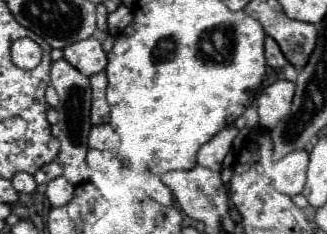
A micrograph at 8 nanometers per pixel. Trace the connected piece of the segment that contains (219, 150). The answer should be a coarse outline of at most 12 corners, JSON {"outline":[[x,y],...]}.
{"outline":[[225,127],[199,149],[201,167],[221,171],[239,129]]}

